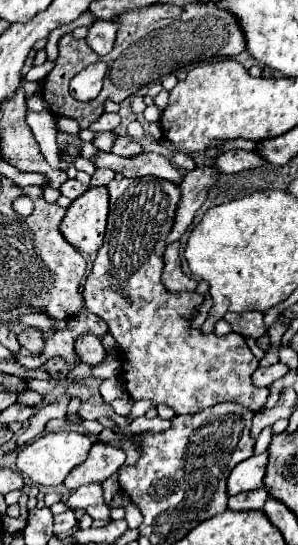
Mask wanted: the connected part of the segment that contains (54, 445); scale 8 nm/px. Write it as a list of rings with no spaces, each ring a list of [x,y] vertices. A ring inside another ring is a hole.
[[[65,430],[65,432],[53,432],[53,434],[45,434],[41,438],[37,438],[35,442],[31,442],[29,446],[25,446],[19,456],[17,456],[17,468],[23,476],[27,476],[29,480],[33,480],[35,484],[41,486],[59,486],[65,476],[69,474],[69,470],[77,464],[81,464],[87,458],[87,452],[91,448],[91,440],[87,434],[81,432],[73,432],[73,430]]]

